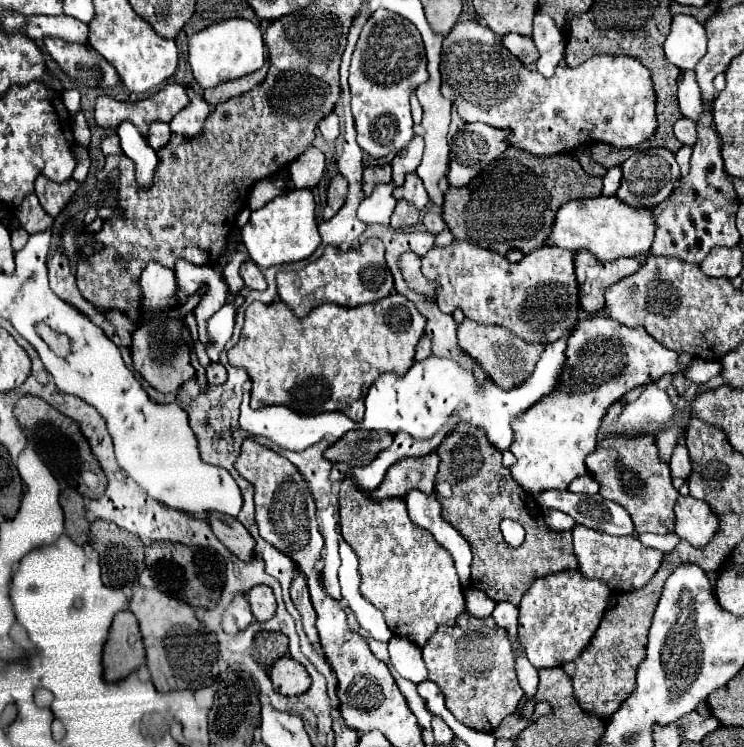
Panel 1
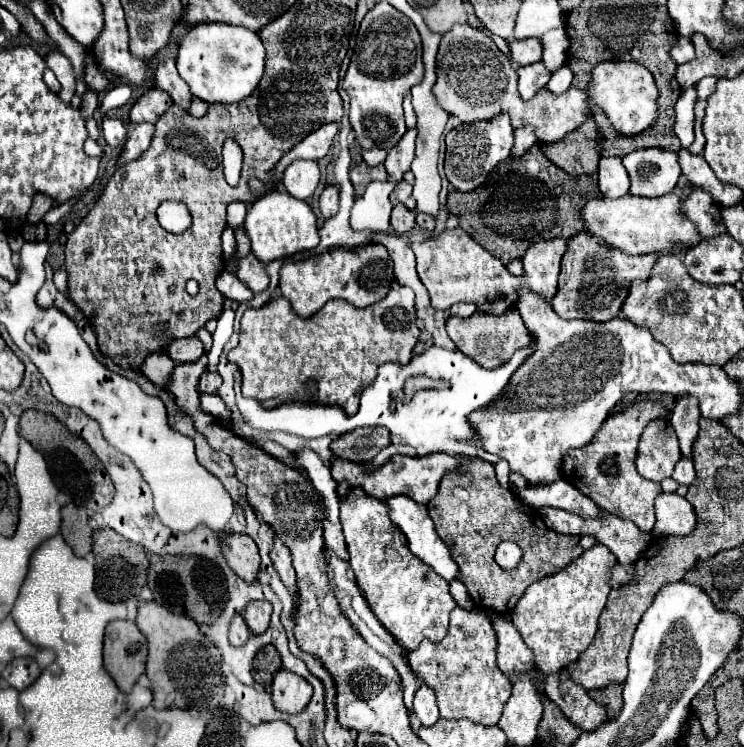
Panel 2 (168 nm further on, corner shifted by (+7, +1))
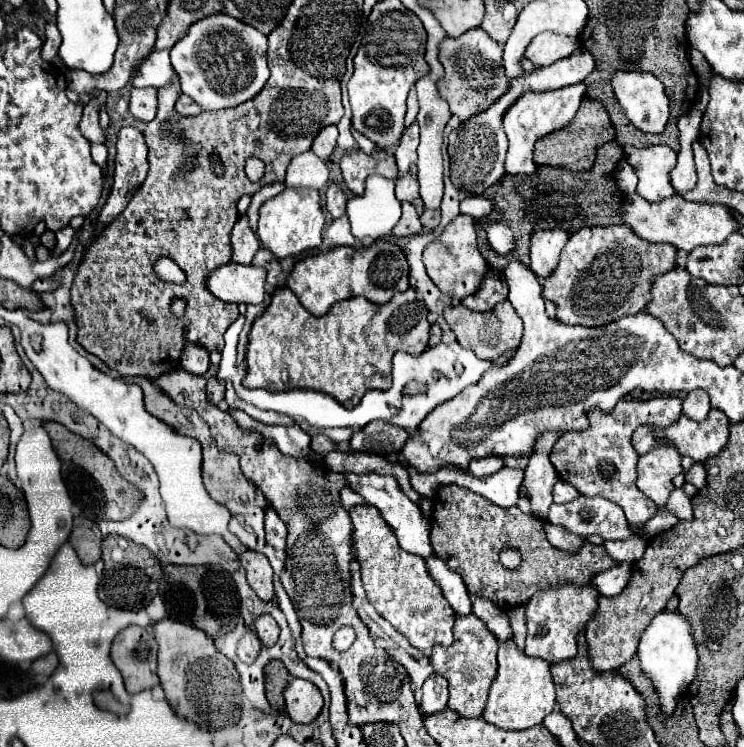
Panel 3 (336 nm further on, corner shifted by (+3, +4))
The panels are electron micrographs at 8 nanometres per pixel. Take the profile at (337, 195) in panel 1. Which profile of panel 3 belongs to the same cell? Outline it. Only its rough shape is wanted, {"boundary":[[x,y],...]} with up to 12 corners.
{"boundary":[[338,185],[326,189],[326,209],[334,219],[346,213],[346,195]]}

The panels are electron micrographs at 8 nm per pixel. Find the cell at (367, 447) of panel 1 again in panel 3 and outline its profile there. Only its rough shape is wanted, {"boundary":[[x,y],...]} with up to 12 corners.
{"boundary":[[372,421],[352,435],[350,449],[388,455],[402,451],[408,433]]}

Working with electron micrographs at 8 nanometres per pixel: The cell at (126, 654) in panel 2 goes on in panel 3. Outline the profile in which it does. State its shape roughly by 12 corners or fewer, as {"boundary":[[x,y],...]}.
{"boundary":[[128,625],[110,657],[130,695],[158,685],[154,635]]}

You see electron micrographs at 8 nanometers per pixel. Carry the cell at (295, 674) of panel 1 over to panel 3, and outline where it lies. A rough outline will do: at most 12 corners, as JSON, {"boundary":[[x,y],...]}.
{"boundary":[[290,679],[284,691],[286,713],[310,723],[322,709],[318,687]]}

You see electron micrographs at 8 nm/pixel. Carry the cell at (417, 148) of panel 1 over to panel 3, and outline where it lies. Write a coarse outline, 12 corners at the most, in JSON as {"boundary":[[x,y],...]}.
{"boundary":[[418,123],[404,129],[394,153],[400,175],[416,163]]}

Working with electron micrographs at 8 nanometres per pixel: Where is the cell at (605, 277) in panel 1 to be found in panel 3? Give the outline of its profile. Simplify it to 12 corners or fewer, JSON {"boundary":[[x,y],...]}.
{"boundary":[[576,231],[544,299],[566,325],[640,313],[676,247]]}

